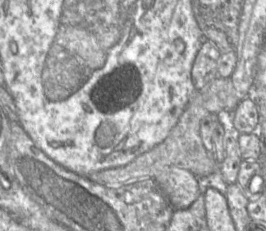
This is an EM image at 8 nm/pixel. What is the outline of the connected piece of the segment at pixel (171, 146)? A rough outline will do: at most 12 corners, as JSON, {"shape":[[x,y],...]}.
{"shape":[[231,78],[196,90],[163,142],[125,166],[87,178],[108,187],[154,179],[168,167],[196,177],[218,171],[200,123],[229,114]]}

